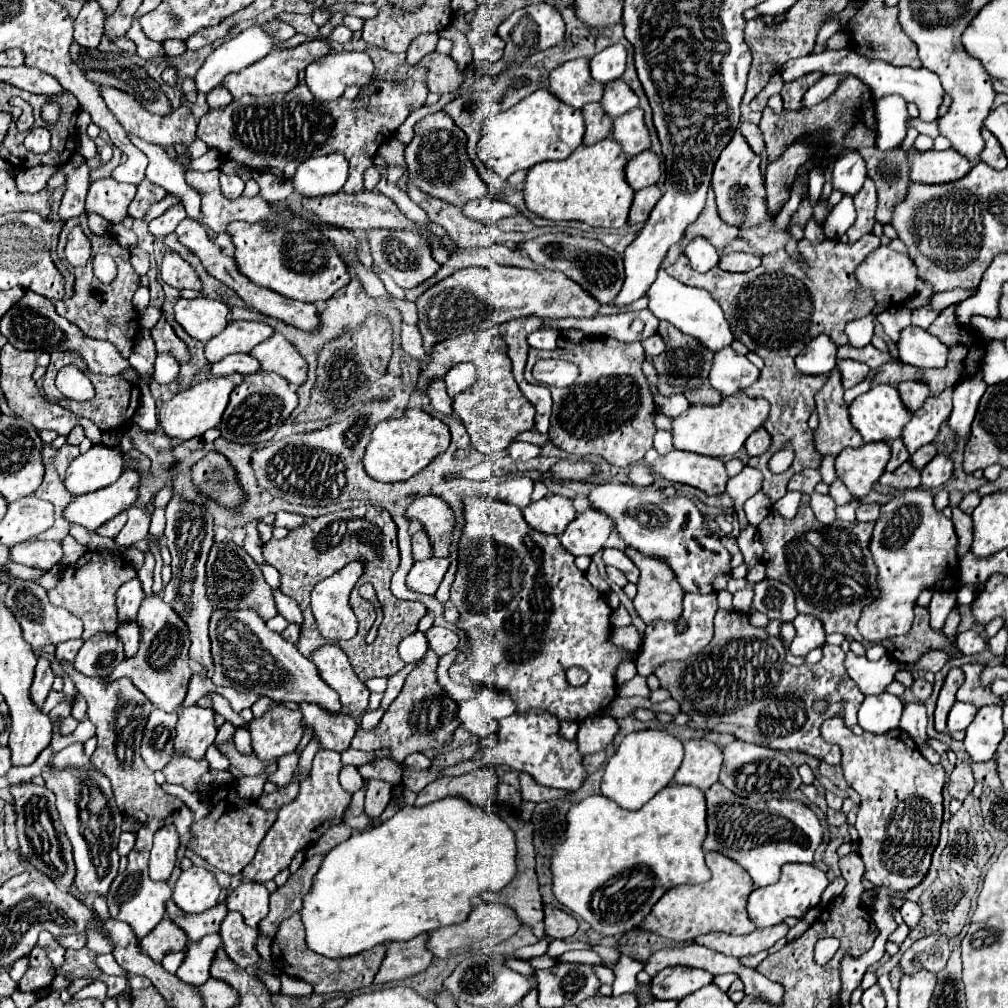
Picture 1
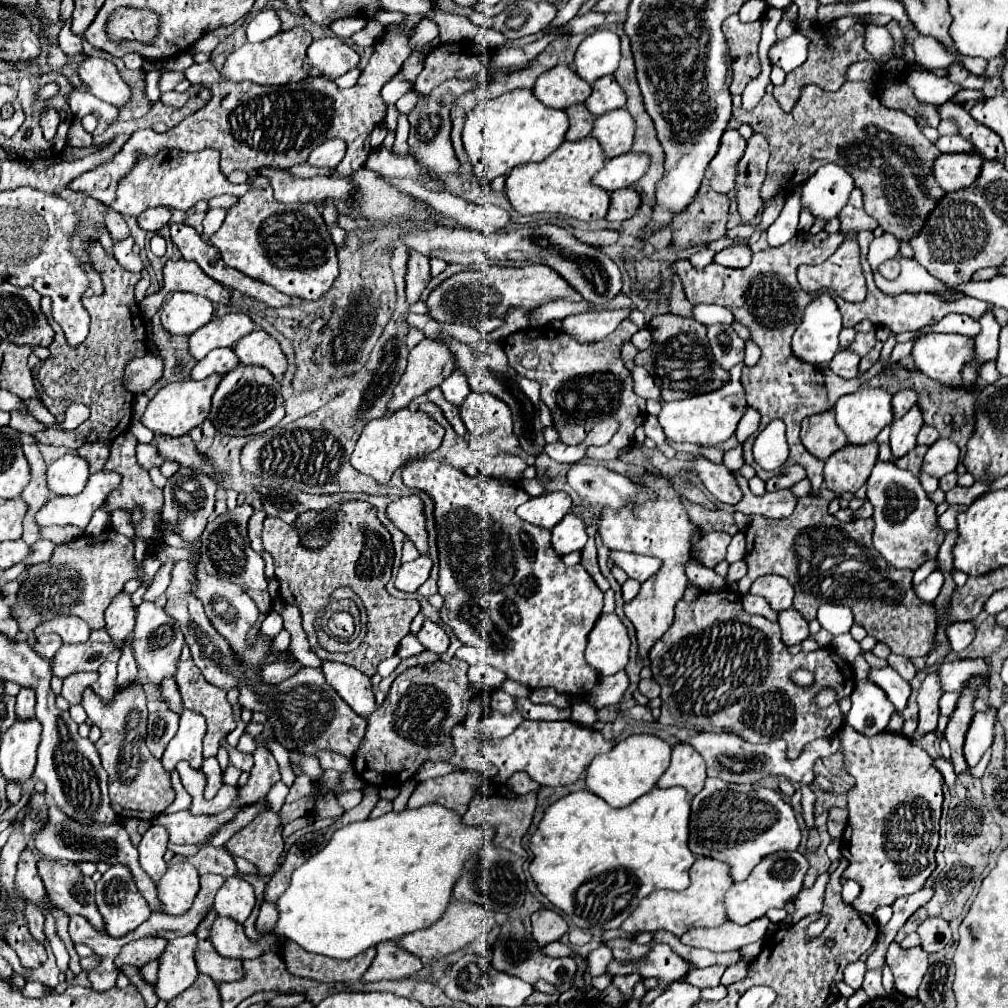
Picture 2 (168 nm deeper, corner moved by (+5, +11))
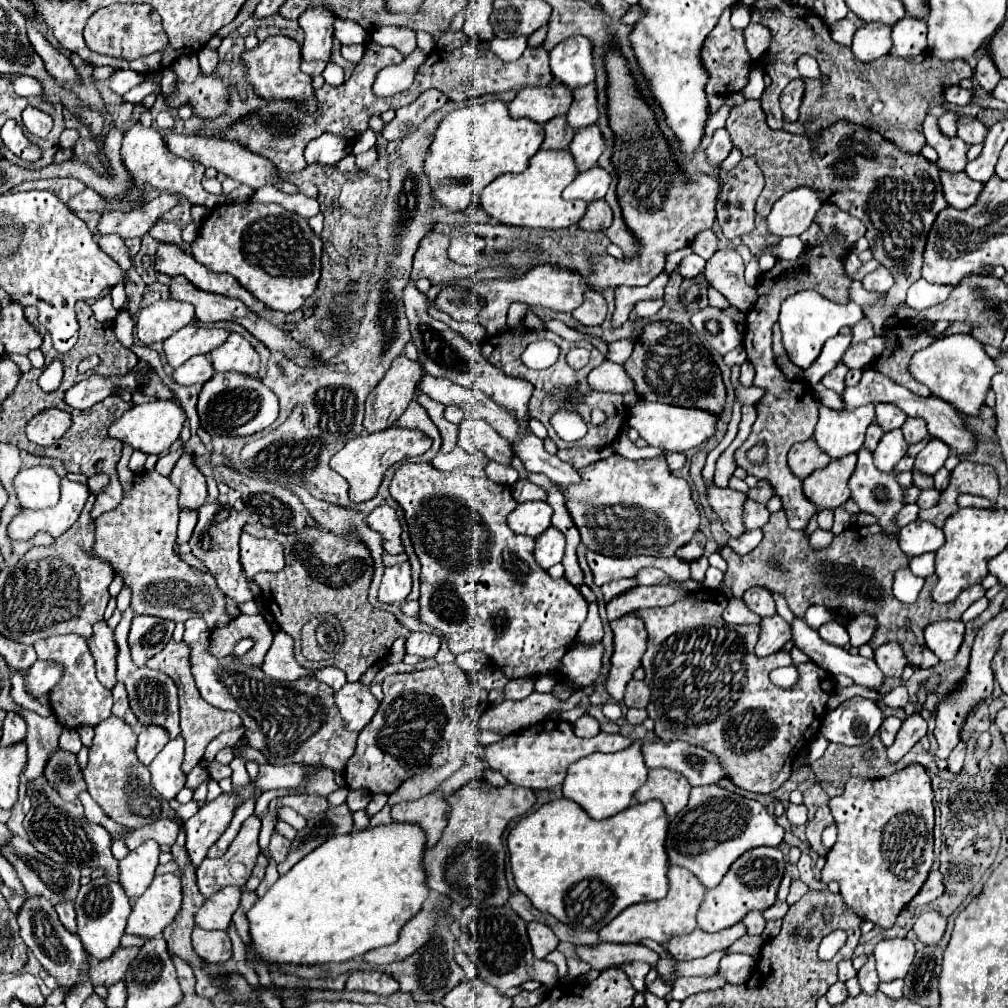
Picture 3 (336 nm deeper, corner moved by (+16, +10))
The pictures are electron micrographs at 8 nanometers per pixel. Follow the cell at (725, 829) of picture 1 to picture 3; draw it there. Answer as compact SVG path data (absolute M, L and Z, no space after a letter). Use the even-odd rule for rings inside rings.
M716 784L696 786L688 804L670 820L666 854L670 864L684 866L700 878L706 888L716 888L728 868L744 852L758 846L778 846L784 840L784 828L768 814L758 800L748 800Z

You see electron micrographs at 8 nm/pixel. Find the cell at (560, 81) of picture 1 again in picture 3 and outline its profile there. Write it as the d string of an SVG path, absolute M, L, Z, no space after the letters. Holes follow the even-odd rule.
M564 84L526 86L510 102L512 118L530 118L540 124L554 116L566 114L572 104L572 90Z

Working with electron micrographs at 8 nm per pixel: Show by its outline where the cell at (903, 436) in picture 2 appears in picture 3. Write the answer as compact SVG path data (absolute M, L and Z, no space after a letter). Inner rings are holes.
M900 428L890 430L878 442L878 448L874 452L874 464L884 472L892 472L898 460L906 454L906 448L908 448L908 442L904 440L902 430Z

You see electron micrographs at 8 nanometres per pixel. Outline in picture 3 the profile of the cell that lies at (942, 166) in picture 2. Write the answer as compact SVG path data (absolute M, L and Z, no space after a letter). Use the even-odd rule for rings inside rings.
M940 170L940 182L942 182L948 204L960 210L972 206L972 202L976 202L976 196L982 190L982 184L972 180L966 172Z

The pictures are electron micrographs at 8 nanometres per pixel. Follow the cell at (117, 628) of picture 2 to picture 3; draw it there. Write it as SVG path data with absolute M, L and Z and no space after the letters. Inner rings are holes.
M106 620L94 624L94 634L88 638L88 646L96 660L96 676L106 688L112 688L116 684L118 646L114 640L114 630L108 626Z

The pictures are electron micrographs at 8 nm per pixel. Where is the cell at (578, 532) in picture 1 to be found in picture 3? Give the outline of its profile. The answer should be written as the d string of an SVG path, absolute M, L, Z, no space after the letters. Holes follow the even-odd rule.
M550 526L546 532L542 532L538 538L536 538L536 550L534 550L534 556L536 556L536 562L548 570L550 566L558 564L564 556L564 546L566 546L566 538L560 530L556 530L554 526Z

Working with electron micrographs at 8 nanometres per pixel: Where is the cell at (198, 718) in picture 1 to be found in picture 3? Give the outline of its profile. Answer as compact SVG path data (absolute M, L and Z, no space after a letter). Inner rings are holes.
M176 736L158 752L154 762L148 766L154 790L166 800L174 798L186 784L182 762L184 762L184 738Z

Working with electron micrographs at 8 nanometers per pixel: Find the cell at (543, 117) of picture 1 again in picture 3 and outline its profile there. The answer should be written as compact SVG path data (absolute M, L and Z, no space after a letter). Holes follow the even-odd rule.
M502 100L464 106L446 114L438 124L436 138L424 162L434 198L450 210L464 210L474 194L500 174L524 172L528 160L540 150L542 140L542 124L528 118L512 118L508 114L508 104Z

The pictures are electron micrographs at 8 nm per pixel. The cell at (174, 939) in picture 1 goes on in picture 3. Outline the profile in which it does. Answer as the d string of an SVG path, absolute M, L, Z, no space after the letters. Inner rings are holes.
M118 948L108 960L96 962L90 968L92 984L94 986L98 986L98 984L110 986L110 984L116 984L118 980L122 980L126 970L128 970L128 966L138 956L138 952L140 952L140 948Z

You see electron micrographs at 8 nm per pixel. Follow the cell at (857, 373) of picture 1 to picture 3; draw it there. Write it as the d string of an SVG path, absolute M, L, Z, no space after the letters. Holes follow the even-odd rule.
M838 362L838 364L834 366L834 370L830 370L830 372L822 378L822 384L824 384L826 388L830 388L830 390L842 394L844 388L846 388L846 384L844 384L846 372L848 372L848 366L842 364L842 362Z

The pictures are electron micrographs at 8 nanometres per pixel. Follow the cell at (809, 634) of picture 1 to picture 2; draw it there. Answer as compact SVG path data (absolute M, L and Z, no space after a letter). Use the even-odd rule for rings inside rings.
M785 609L779 613L779 625L781 625L781 641L791 647L801 643L805 637L809 637L807 621L799 615L795 609Z

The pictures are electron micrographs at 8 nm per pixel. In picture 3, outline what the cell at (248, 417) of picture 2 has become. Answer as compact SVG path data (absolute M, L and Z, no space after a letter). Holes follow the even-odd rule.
M216 372L198 396L198 416L200 426L210 436L250 436L248 432L260 432L278 418L278 398L260 378L240 372Z

